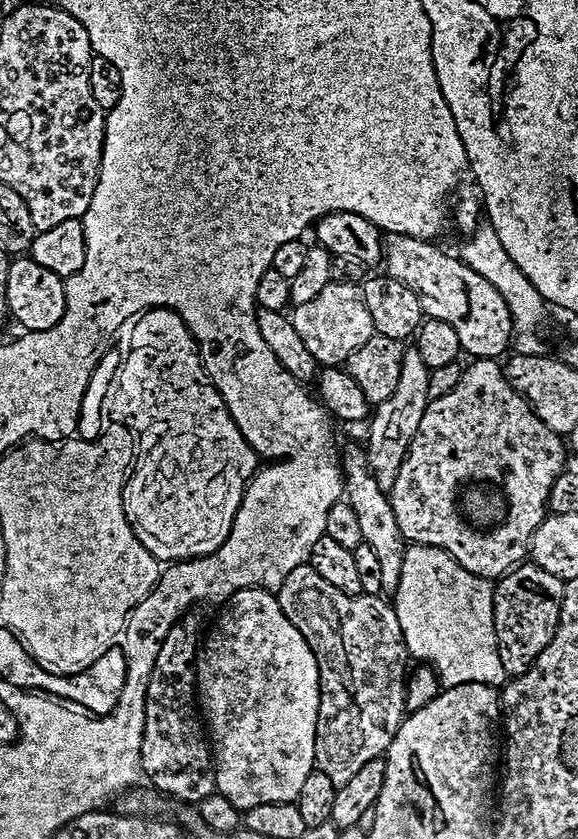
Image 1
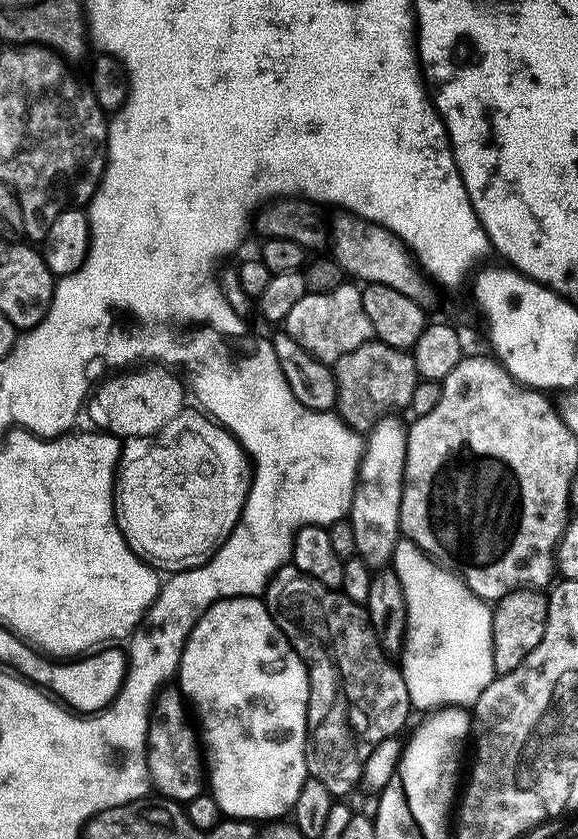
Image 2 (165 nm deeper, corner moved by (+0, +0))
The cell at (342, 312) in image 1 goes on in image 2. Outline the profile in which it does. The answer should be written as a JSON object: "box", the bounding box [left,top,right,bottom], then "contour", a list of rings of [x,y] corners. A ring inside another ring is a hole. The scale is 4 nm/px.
{"box":[282,283,373,365],"contour":[[[355,283],[339,284],[329,292],[309,291],[307,296],[290,310],[290,314],[282,322],[288,337],[302,350],[306,350],[322,363],[335,365],[342,354],[350,354],[350,350],[358,350],[367,340],[373,339],[370,318],[366,318],[366,310],[362,310],[362,294]]]}

